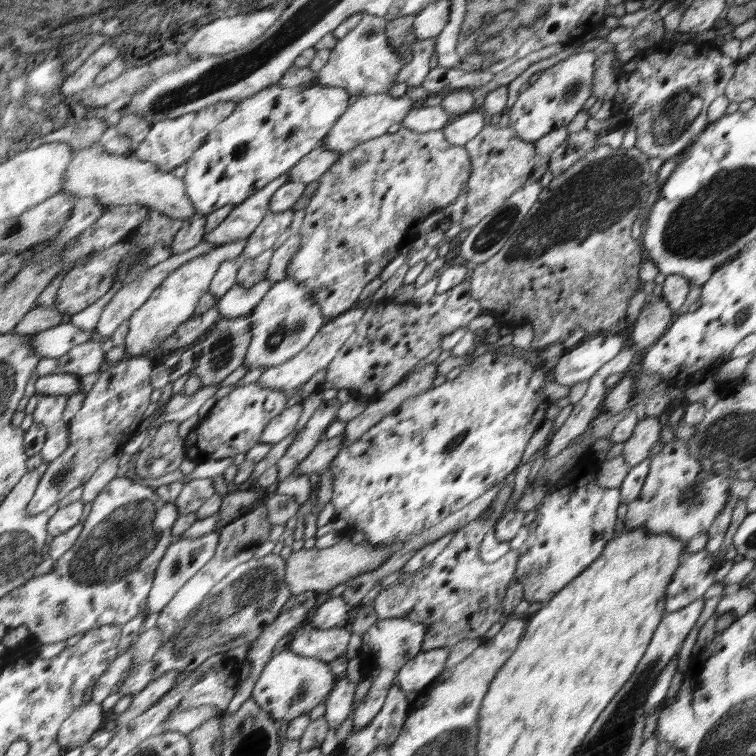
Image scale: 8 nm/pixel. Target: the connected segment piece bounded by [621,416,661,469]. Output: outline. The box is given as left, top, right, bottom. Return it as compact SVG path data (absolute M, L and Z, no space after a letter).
M646 416L638 421L628 440L624 441L622 458L628 462L628 466L634 468L635 464L649 458L650 450L659 440L661 424L658 417Z

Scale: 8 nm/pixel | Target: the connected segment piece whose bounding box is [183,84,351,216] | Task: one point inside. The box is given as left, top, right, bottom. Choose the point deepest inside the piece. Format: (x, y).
(269, 133)

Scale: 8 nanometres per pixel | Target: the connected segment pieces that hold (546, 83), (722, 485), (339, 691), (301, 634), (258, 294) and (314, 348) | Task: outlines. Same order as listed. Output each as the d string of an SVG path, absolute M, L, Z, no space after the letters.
M580 52L542 71L540 78L521 92L510 108L508 127L515 129L520 139L530 141L542 139L548 132L572 122L572 118L582 110L584 102L592 96L596 60L594 52Z
M673 438L662 446L661 450L650 457L649 472L645 478L642 491L638 498L628 504L628 513L624 521L624 529L647 528L649 534L671 534L677 540L687 543L691 539L707 532L716 521L716 516L727 507L728 497L732 497L732 482L735 479L723 468L706 471L699 460L688 454L686 441Z
M349 679L336 681L332 694L328 695L325 702L324 718L328 721L328 730L339 727L354 712L357 706L354 701L355 691L356 684Z
M339 625L328 630L316 630L303 626L292 634L286 651L322 660L326 663L344 654L349 649L352 634Z
M260 280L252 288L235 285L228 290L226 295L218 299L214 308L218 310L219 316L226 319L250 315L252 309L258 305L270 287L272 287L272 282L268 280Z
M354 308L351 311L343 312L342 315L334 319L329 319L328 324L322 327L322 330L320 330L315 339L311 343L308 343L308 346L304 347L304 350L300 351L298 355L293 356L290 360L287 360L286 363L268 367L256 383L260 383L262 387L282 389L282 391L287 392L293 390L296 386L304 385L316 372L327 368L332 358L336 356L336 353L342 348L344 342L348 340L348 336L358 326L362 315L364 315L364 311L366 311L364 308Z

